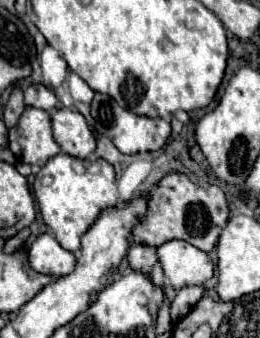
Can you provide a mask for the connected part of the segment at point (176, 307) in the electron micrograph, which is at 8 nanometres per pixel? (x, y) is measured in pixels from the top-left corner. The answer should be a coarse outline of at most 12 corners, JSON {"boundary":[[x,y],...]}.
{"boundary":[[187,286],[171,302],[171,320],[181,320],[203,296],[201,286]]}

